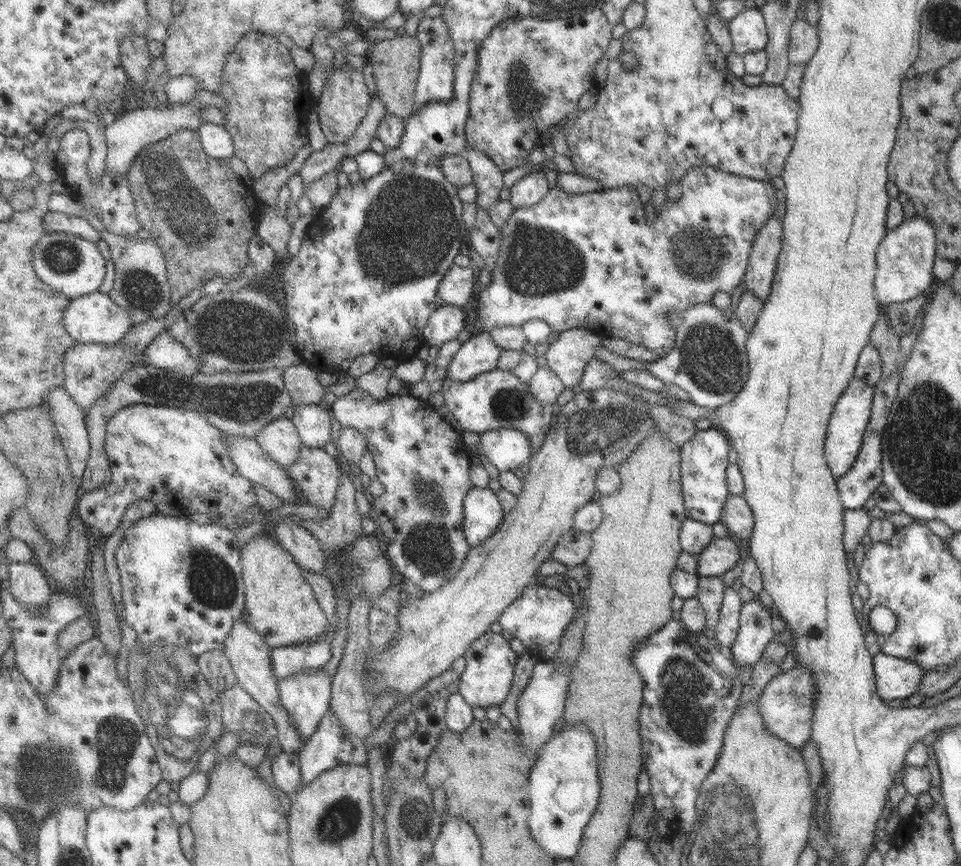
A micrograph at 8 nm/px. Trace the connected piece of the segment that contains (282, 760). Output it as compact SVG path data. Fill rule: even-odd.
M282 751L271 763L275 783L285 793L293 796L303 786L300 755Z

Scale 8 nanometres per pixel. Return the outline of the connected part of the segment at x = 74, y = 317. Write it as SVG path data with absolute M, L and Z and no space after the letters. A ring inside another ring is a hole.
M100 290L85 296L71 299L67 311L65 311L65 321L67 332L77 343L103 343L115 345L121 342L127 331L133 325L131 313L127 309L119 306L109 293L103 293Z

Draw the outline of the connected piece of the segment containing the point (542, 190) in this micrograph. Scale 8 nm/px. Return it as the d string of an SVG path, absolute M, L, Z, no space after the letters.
M534 170L515 182L510 189L512 192L510 201L517 209L529 208L541 203L551 186L549 186L543 170Z

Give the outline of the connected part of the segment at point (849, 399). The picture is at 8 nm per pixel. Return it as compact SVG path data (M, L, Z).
M852 377L849 386L843 389L843 393L833 405L833 411L831 411L826 427L825 440L823 440L823 457L825 457L831 475L836 480L851 469L861 448L861 440L870 417L873 393L874 387L867 385L863 379Z

